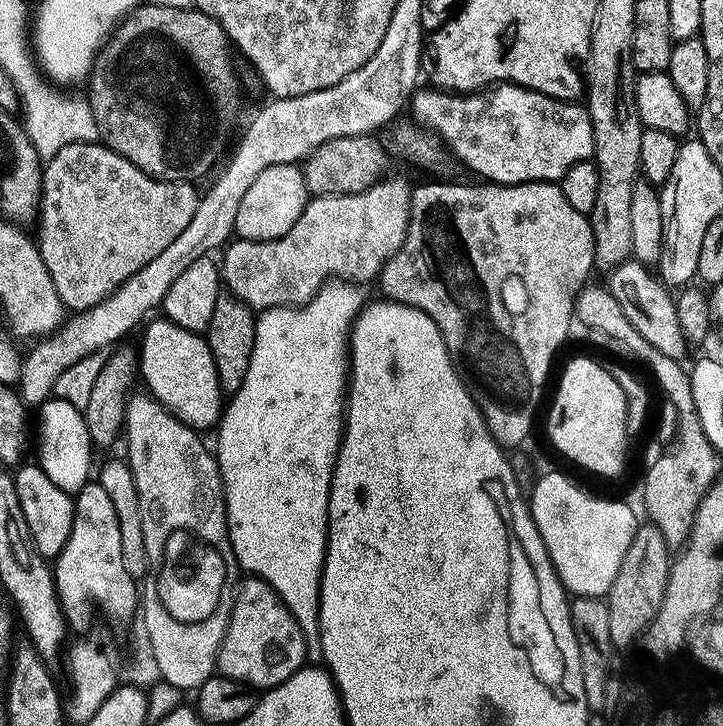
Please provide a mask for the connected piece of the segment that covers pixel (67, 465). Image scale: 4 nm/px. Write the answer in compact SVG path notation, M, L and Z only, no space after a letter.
M49 398L38 408L38 412L40 412L40 457L38 457L38 463L46 474L46 478L50 478L50 482L54 482L54 486L75 494L89 483L91 476L88 475L91 472L93 475L94 472L94 464L92 468L92 455L94 455L92 439L86 430L83 411L77 405L75 408L68 400L56 399Z

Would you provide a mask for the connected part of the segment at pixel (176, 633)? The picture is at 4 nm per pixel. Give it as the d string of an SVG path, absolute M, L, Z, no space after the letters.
M155 575L143 577L142 587L138 592L138 608L146 620L150 634L151 649L160 671L160 680L179 690L195 690L202 686L217 671L216 656L220 653L222 638L226 634L228 616L232 613L237 585L229 582L222 586L222 598L217 612L210 614L202 622L187 624L170 618L168 611L158 598L158 586Z

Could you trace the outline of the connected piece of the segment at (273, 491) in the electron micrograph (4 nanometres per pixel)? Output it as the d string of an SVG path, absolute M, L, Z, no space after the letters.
M331 279L328 283L323 284L323 286L316 291L316 297L310 302L301 304L295 308L266 308L263 309L257 315L256 318L256 337L254 338L254 354L250 354L250 370L246 370L246 382L242 382L242 386L234 395L231 397L232 400L227 401L226 407L223 409L222 415L220 417L220 422L218 425L218 433L220 432L220 437L216 440L216 448L214 444L214 455L217 464L220 466L220 480L224 483L224 515L223 519L226 521L226 528L228 524L228 544L232 547L231 559L241 564L245 568L247 575L249 577L255 578L257 580L265 580L269 586L275 590L278 595L280 595L280 601L288 607L290 614L298 622L298 626L304 632L304 641L306 642L306 657L309 661L320 662L323 661L324 655L322 654L322 634L320 633L320 575L324 573L324 552L328 548L328 499L330 498L330 486L332 485L332 471L336 465L336 459L338 458L338 450L340 449L340 440L344 437L344 417L346 415L346 389L350 384L350 337L352 334L352 326L356 322L357 316L360 314L361 308L365 307L366 299L360 292L361 289L357 287L355 283L346 281Z

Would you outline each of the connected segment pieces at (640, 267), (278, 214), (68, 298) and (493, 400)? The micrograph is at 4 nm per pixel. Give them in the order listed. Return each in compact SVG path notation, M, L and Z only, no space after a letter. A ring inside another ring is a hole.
M629 258L611 269L607 276L606 286L610 294L614 294L618 306L622 306L622 314L630 318L630 326L634 326L634 330L638 330L638 334L642 334L642 338L646 338L646 342L654 346L654 350L666 354L666 358L683 361L684 355L690 352L690 345L683 336L682 326L679 325L677 301L659 275L649 265Z
M295 164L270 166L254 178L242 206L238 206L235 235L241 240L277 240L282 238L298 222L302 210L308 204L310 193L304 173Z
M99 142L63 146L62 150L54 154L53 157L48 158L42 168L40 210L38 213L40 233L35 233L34 243L42 254L42 262L46 262L46 270L58 290L60 300L64 303L65 309L78 313L98 306L115 288L122 286L122 282L126 282L134 274L138 274L138 270L142 270L148 262L154 262L154 258L158 258L158 254L162 254L162 250L166 250L166 246L170 246L170 242L174 242L174 238L178 238L178 234L182 234L182 230L186 230L186 225L190 223L190 218L194 218L198 192L195 192L192 188L194 188L193 185L188 182L176 183L148 177L142 170L127 161L126 158L116 154L114 150L108 149L107 146Z
M536 181L534 183L500 185L491 182L476 184L420 184L412 188L410 214L404 245L388 259L378 277L378 285L385 297L393 304L405 304L422 310L438 326L442 342L448 351L456 373L463 380L469 392L480 406L480 413L492 436L500 436L501 410L523 412L535 417L540 404L540 395L544 392L544 383L548 380L548 371L552 368L552 359L556 356L568 336L571 324L574 324L575 297L589 281L589 274L596 266L596 243L594 242L591 219L571 205L562 195L559 183L555 181ZM496 327L496 340L488 340L488 335Z

